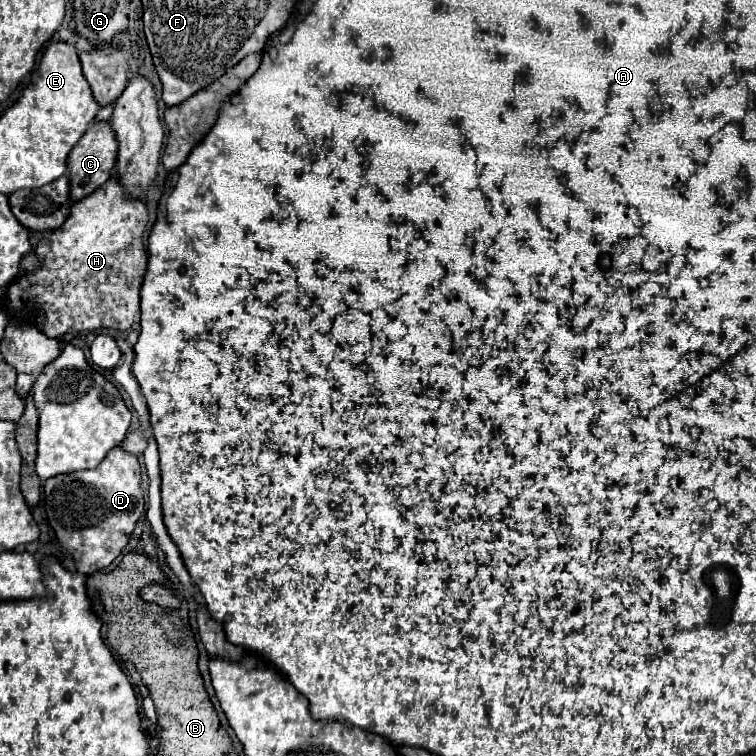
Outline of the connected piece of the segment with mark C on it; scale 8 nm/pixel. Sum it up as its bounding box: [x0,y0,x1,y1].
[67,122,117,202]

